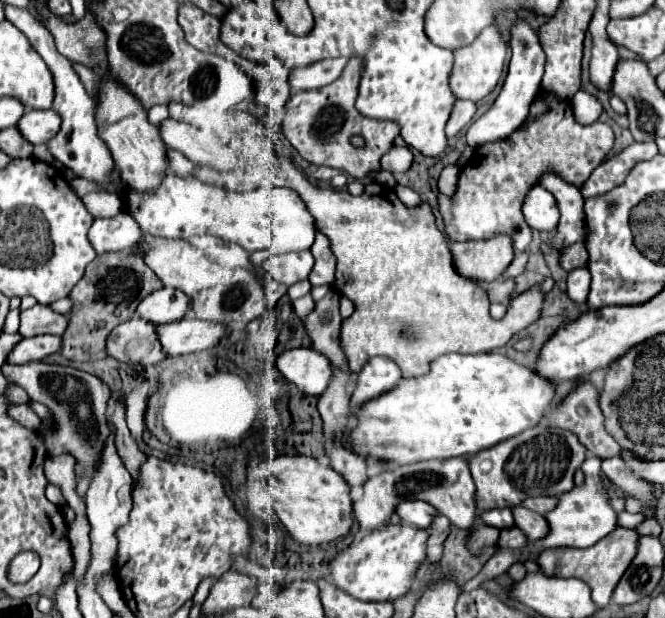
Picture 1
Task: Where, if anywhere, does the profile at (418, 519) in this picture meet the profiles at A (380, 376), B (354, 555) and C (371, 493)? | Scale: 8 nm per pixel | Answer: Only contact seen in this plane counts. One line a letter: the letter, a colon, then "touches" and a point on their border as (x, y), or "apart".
A: apart
B: touches (413, 525)
C: touches (417, 499)

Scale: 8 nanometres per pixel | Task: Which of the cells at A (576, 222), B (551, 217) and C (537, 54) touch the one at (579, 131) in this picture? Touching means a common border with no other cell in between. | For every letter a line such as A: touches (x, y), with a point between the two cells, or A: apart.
A: touches (559, 175)
B: touches (521, 208)
C: touches (513, 131)

